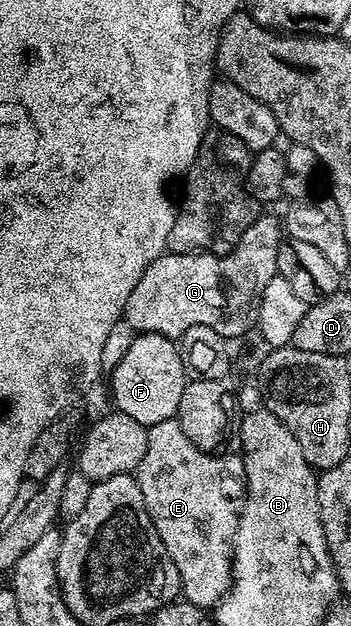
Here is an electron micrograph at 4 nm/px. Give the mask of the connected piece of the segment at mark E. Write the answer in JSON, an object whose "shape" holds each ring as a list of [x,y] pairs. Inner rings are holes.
{"shape":[[[173,418],[148,428],[146,454],[134,472],[138,489],[142,489],[142,501],[146,501],[146,513],[150,513],[158,537],[178,569],[183,598],[205,609],[215,608],[232,586],[232,539],[236,536],[236,521],[244,507],[246,494],[243,458],[239,454],[224,454],[195,447]]]}

